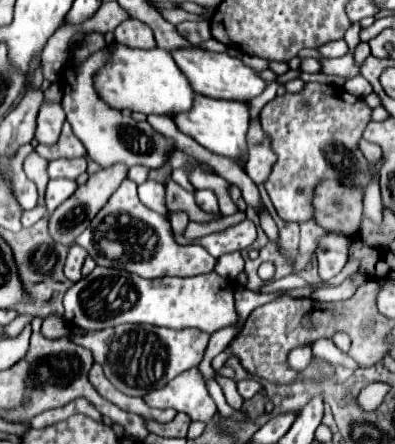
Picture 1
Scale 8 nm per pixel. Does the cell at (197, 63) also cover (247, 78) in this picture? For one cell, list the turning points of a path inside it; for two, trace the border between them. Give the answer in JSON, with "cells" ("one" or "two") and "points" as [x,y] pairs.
{"cells":"one","points":[[224,67]]}

